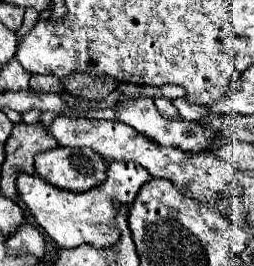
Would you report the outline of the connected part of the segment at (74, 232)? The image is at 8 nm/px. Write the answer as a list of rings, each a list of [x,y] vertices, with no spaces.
[[[110,162],[106,182],[88,192],[70,192],[56,188],[38,174],[20,174],[16,178],[16,190],[38,226],[58,244],[58,248],[76,248],[78,244],[108,248],[118,242],[120,236],[114,220],[118,214],[118,206],[134,202],[138,190],[150,178],[152,176],[136,162]]]

